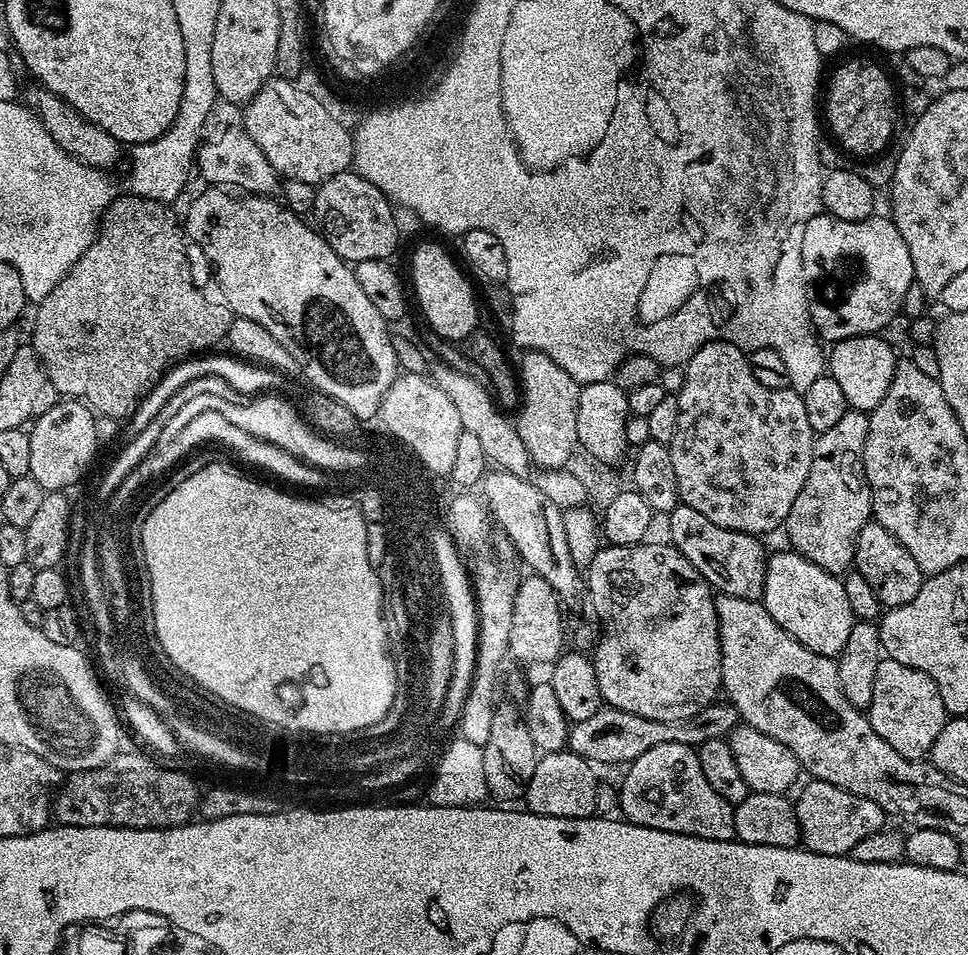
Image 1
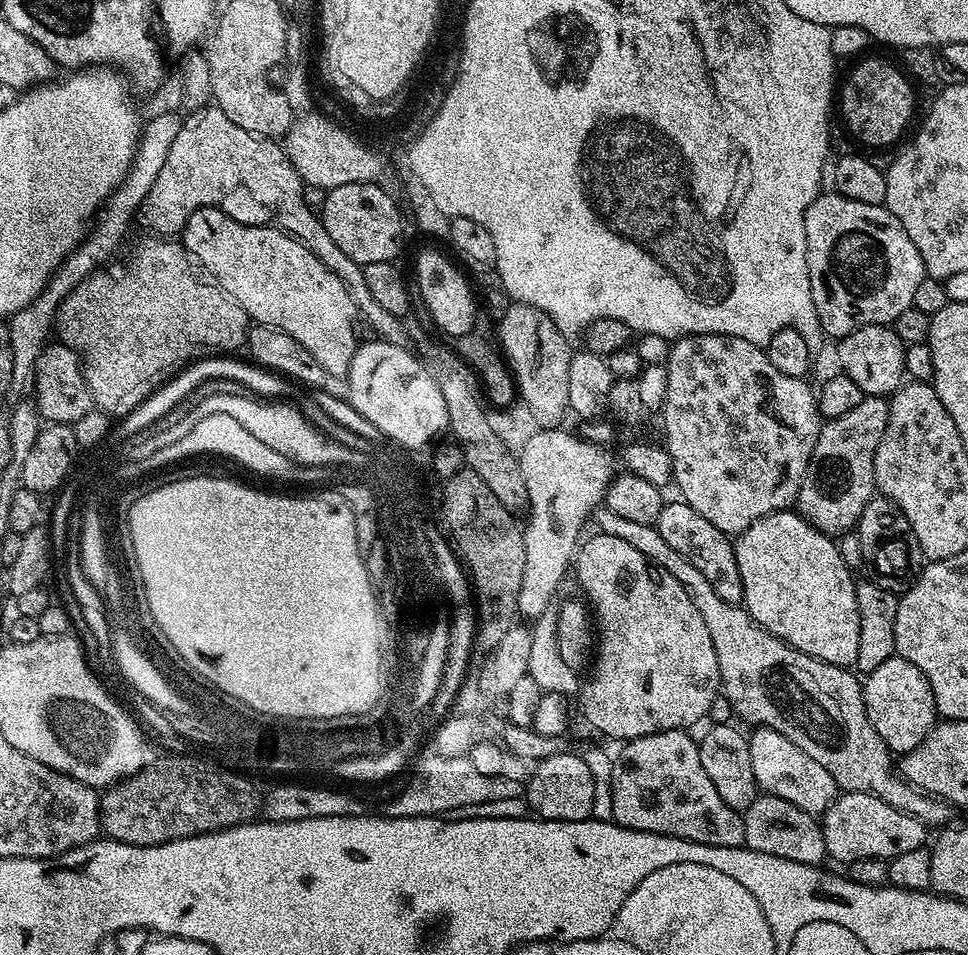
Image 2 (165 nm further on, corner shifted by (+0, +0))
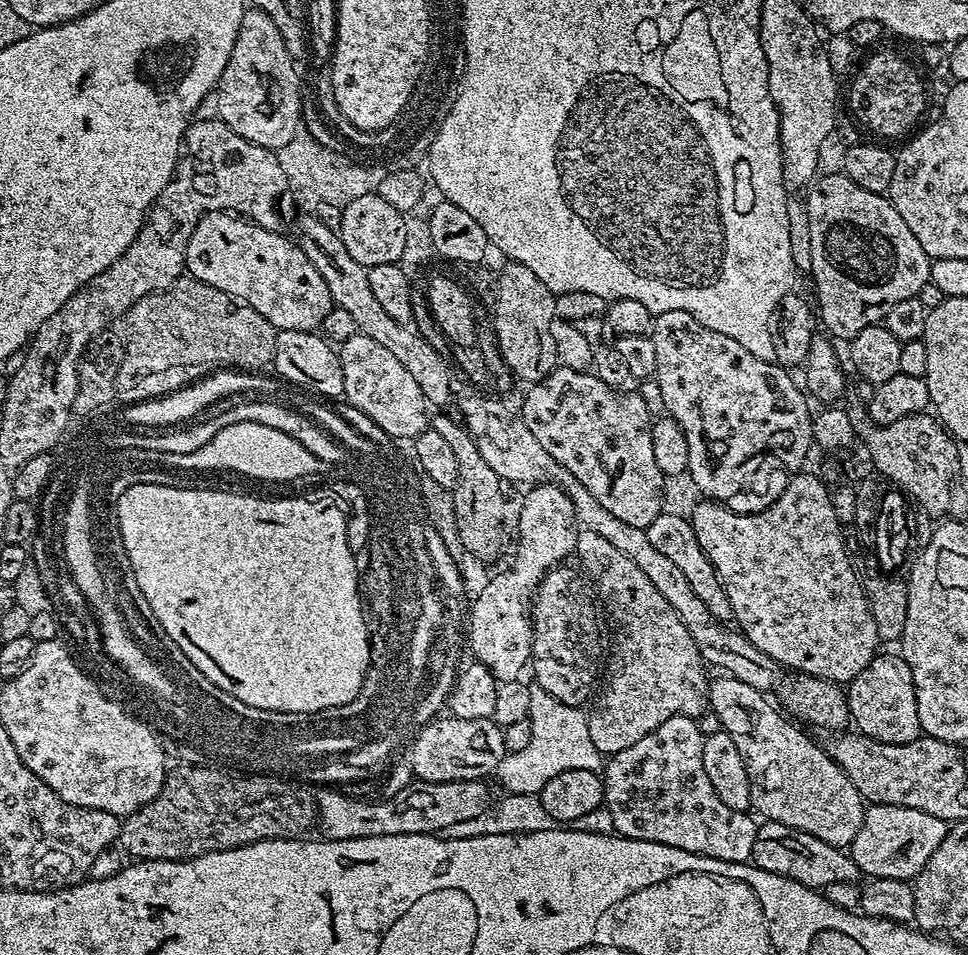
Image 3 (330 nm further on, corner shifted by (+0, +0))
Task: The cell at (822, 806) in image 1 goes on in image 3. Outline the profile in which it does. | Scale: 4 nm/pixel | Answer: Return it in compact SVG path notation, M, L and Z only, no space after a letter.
M868 804L862 826L850 846L850 854L861 873L868 878L898 878L911 881L930 862L930 854L942 846L949 821L934 818L922 810L889 804Z

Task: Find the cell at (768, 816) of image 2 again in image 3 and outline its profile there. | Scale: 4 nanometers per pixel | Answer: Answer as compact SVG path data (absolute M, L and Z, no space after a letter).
M764 820L757 827L751 863L757 864L762 870L770 870L770 874L794 878L794 882L802 882L802 886L817 890L823 890L834 882L855 884L862 876L854 858L845 849L830 846L830 842L814 838L814 834L794 830L794 826L784 826L782 822L773 820Z

